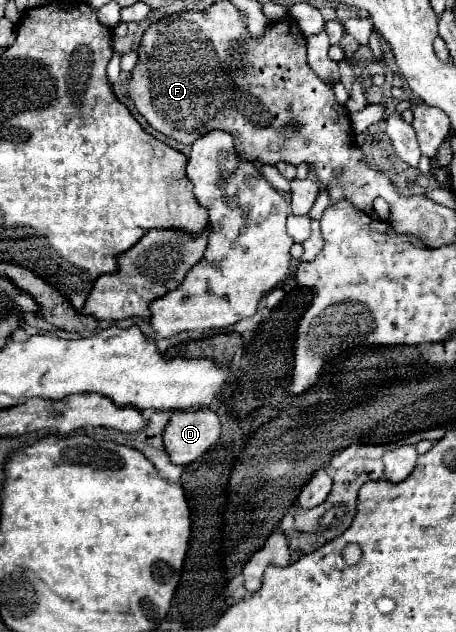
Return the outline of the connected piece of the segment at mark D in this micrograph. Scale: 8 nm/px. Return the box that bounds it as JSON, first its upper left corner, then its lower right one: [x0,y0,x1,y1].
[164,409,222,465]

